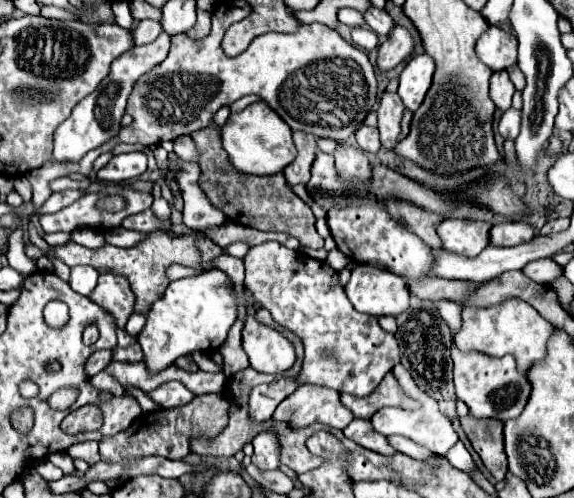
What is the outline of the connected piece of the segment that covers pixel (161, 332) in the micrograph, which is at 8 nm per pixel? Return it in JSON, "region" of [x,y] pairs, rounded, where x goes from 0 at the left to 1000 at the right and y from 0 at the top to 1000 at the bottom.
{"region":[[[380,540],[345,556],[300,564],[286,592],[261,616],[258,645],[240,673],[251,705],[251,729],[261,749],[279,749],[296,737],[310,717],[334,705],[369,709],[394,685],[401,657],[415,641],[415,596],[408,564]]]}

